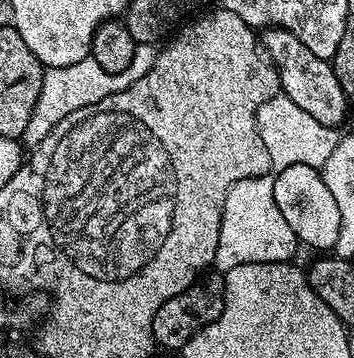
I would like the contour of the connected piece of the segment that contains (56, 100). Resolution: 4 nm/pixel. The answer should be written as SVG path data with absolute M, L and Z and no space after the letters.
M88 58L80 62L72 62L72 66L46 68L45 71L50 75L50 80L42 80L40 98L36 98L36 110L32 110L28 130L24 130L22 135L25 147L30 150L37 148L40 142L44 142L44 138L48 138L54 127L64 122L64 118L68 118L68 114L84 106L92 106L120 90L128 90L132 86L130 80L136 82L134 72L126 71L126 76L121 72L109 73L108 70L104 70L104 66L99 68L88 66Z

